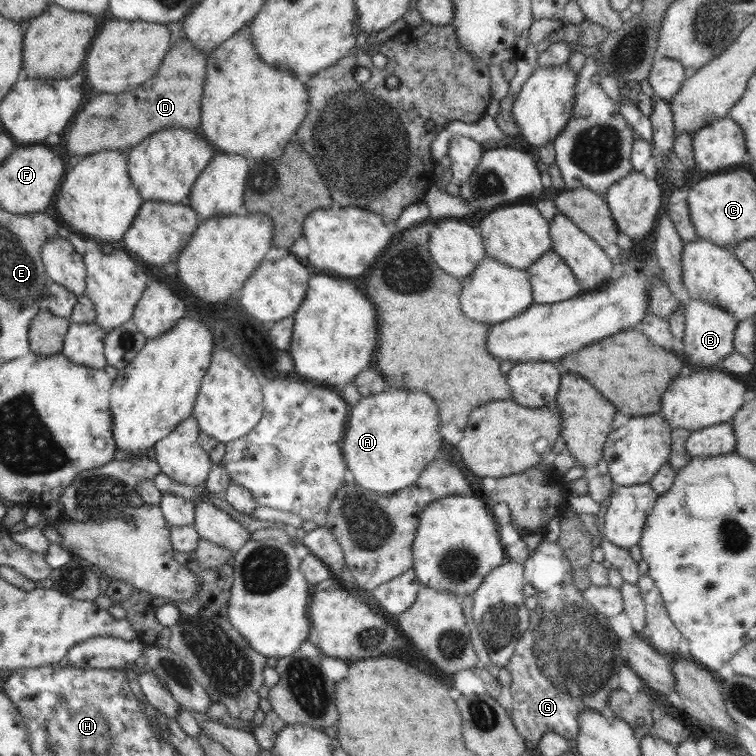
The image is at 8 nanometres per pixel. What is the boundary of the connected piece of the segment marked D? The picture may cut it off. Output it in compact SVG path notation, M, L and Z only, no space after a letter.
M181 37L162 60L158 72L138 86L138 98L134 88L132 92L124 94L98 94L83 100L82 106L64 130L64 148L68 154L84 157L106 150L128 152L154 131L169 128L198 130L206 78L206 56L188 39Z

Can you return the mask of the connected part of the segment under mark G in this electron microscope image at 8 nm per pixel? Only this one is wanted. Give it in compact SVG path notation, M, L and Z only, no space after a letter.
M540 541L523 567L525 579L537 590L535 595L538 597L538 604L531 611L530 628L522 633L522 638L505 666L512 676L509 689L514 702L510 717L520 736L528 742L540 742L545 732L555 732L568 741L578 736L581 709L587 706L601 712L608 705L611 691L620 689L620 678L616 673L617 664L621 661L617 652L617 639L609 627L608 618L586 602L583 594L576 588L565 551L559 547L557 541Z

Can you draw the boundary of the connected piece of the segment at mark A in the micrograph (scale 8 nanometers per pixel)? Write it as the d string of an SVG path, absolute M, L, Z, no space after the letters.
M385 390L372 396L362 397L356 406L349 410L347 427L340 445L345 463L347 464L349 478L371 492L383 494L396 493L404 488L414 485L420 473L440 454L442 435L438 431L442 426L438 414L438 406L432 402L428 394L424 392L406 392L406 390Z

